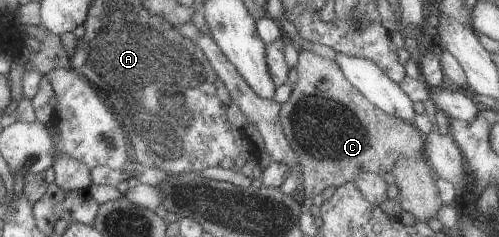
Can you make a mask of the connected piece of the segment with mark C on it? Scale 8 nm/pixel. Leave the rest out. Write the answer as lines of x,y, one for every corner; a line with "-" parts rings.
298,48
295,68
297,79
292,85
288,99
279,104
279,121
302,172
304,196
312,198
327,186
339,187
351,181
360,171
378,175
389,172
395,158
400,155
411,159
424,158
420,131
409,122
387,115
368,102
344,78
343,72
332,59

